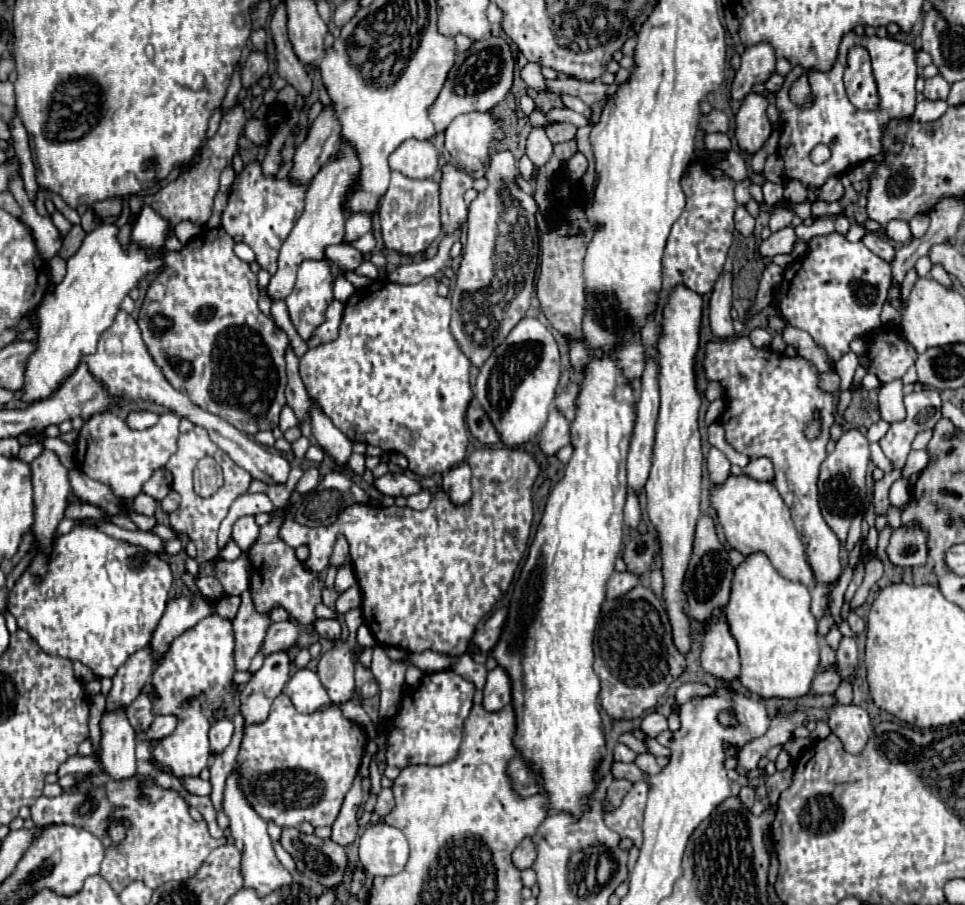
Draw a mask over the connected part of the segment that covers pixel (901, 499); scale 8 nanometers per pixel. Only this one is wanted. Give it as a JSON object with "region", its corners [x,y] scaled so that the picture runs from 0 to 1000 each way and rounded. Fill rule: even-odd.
{"region":[[[931,529],[924,534],[922,538],[922,556],[928,560],[937,560],[943,554],[943,545],[941,545],[941,531],[939,529]]]}

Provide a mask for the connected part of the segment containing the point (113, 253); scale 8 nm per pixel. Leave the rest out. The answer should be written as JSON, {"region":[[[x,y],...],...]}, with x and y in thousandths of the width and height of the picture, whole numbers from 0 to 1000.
{"region":[[[147,227],[141,246],[137,246],[131,275],[122,266],[122,257],[122,249],[110,246],[93,255],[83,275],[70,286],[70,302],[66,310],[60,313],[56,326],[48,326],[37,341],[41,350],[39,386],[29,399],[25,443],[33,445],[50,439],[79,408],[85,392],[99,388],[102,372],[116,359],[120,346],[124,344],[126,330],[145,315],[147,306],[170,293],[170,284],[162,282],[164,277],[189,275],[176,244],[158,233],[155,227]]]}

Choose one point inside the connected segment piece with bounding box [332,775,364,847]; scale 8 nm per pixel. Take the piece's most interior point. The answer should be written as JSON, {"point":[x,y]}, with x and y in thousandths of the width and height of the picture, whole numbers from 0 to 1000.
{"point":[358,915]}

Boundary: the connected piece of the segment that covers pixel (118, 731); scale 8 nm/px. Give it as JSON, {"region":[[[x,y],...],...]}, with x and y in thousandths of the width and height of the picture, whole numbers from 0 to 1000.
{"region":[[[128,786],[108,788],[104,803],[106,803],[106,821],[104,821],[106,854],[114,856],[118,863],[139,859],[141,856],[139,806],[133,799],[131,788]]]}

